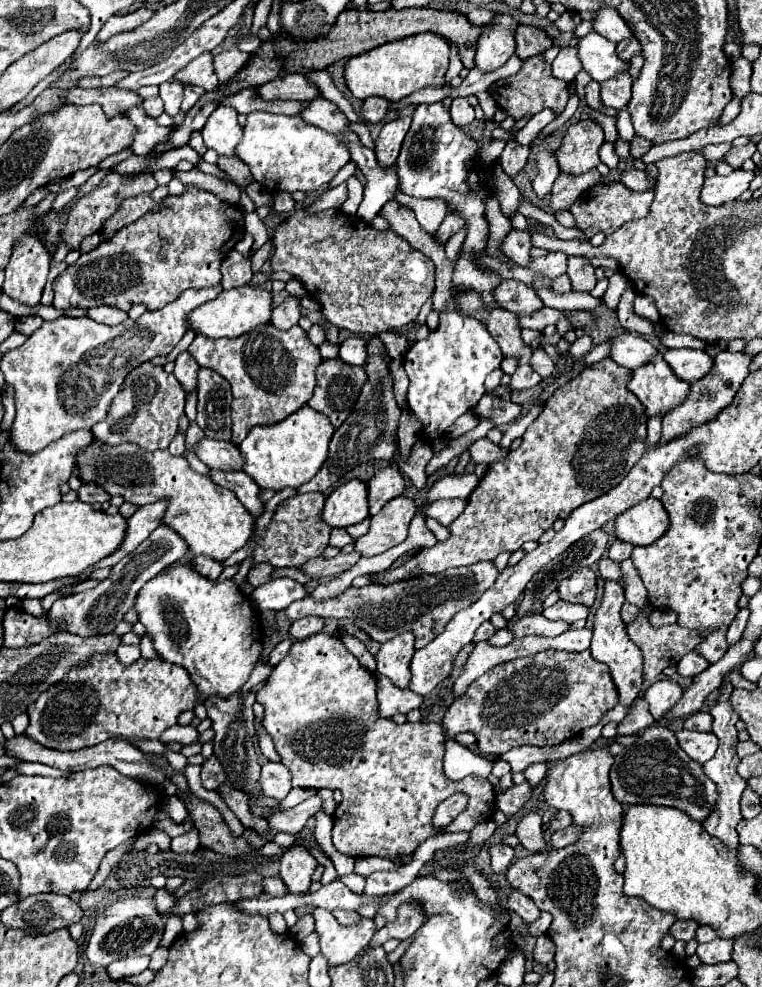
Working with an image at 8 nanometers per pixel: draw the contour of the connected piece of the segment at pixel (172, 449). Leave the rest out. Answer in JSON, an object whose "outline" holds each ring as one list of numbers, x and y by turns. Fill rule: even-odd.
{"outline":[[178,431,177,435,171,441,169,447,169,452,175,456,182,456,186,452,185,436]]}

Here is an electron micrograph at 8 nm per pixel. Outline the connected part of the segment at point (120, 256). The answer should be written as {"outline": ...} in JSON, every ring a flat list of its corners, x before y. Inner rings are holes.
{"outline":[[188,185,186,193,180,197,168,195,164,203,166,203,164,211,148,213,140,221,124,227,110,241,104,241,90,253,80,255,80,259,74,265,70,265,60,277,56,277,52,307,88,309,98,305,112,305,122,311,128,311,132,305,144,303,148,309,162,309,190,287,202,289,218,285,222,279,220,273,222,259,228,255,230,249,234,249,234,245,240,241,244,233,244,213,236,205,228,205,220,201,216,195,200,191,194,185]]}

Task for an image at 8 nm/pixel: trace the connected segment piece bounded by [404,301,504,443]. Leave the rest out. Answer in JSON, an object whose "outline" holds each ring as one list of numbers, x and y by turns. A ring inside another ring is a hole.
{"outline":[[448,301,448,309,440,313,440,325,424,341,416,341,406,357,404,369,410,377,408,405,420,419,424,437,432,443,444,435,444,431,470,407,474,407,484,389,484,377,500,367,504,359,498,343,490,337,484,323,460,313,454,301]]}

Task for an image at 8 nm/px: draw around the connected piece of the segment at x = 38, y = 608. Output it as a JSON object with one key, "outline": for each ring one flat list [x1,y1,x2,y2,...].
{"outline":[[36,598,24,599,22,602,22,607,27,613,35,617,41,617,45,613,45,610,40,604,40,600]]}

